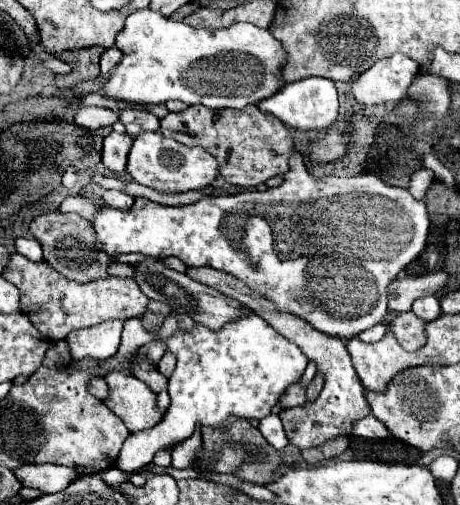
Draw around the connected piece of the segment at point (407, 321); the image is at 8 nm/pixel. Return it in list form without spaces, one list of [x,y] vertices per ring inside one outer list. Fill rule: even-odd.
[[[413,311],[397,313],[389,323],[389,329],[405,351],[417,351],[421,345],[425,345],[425,321]]]

